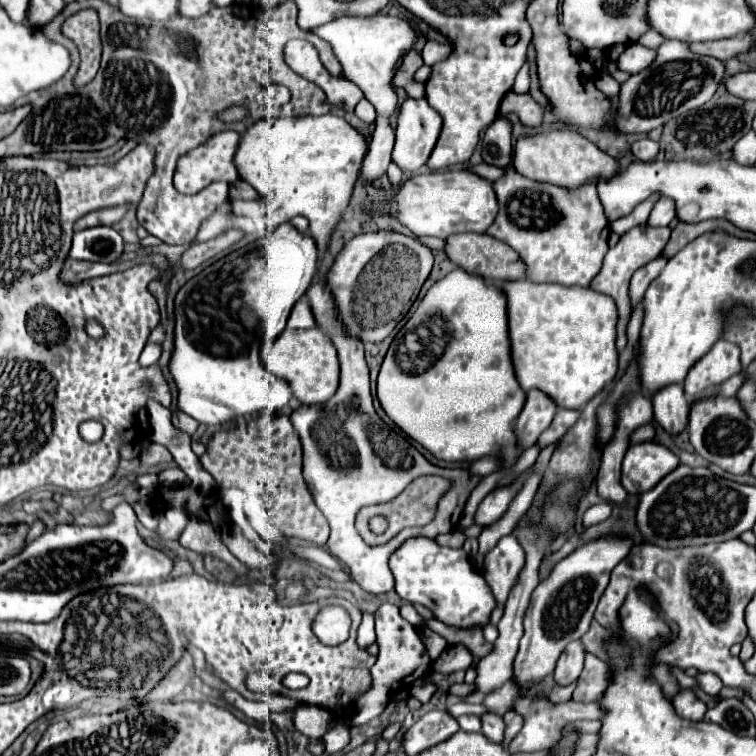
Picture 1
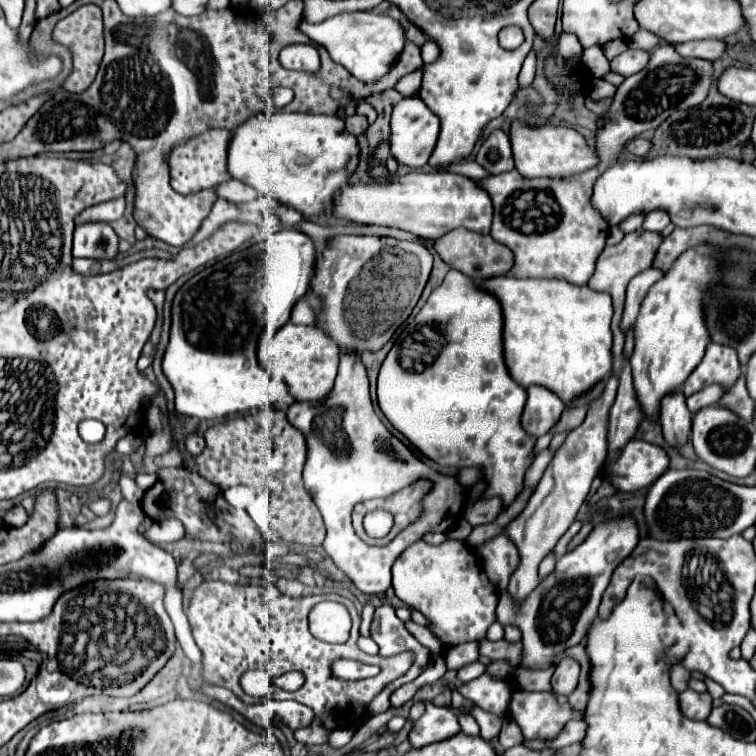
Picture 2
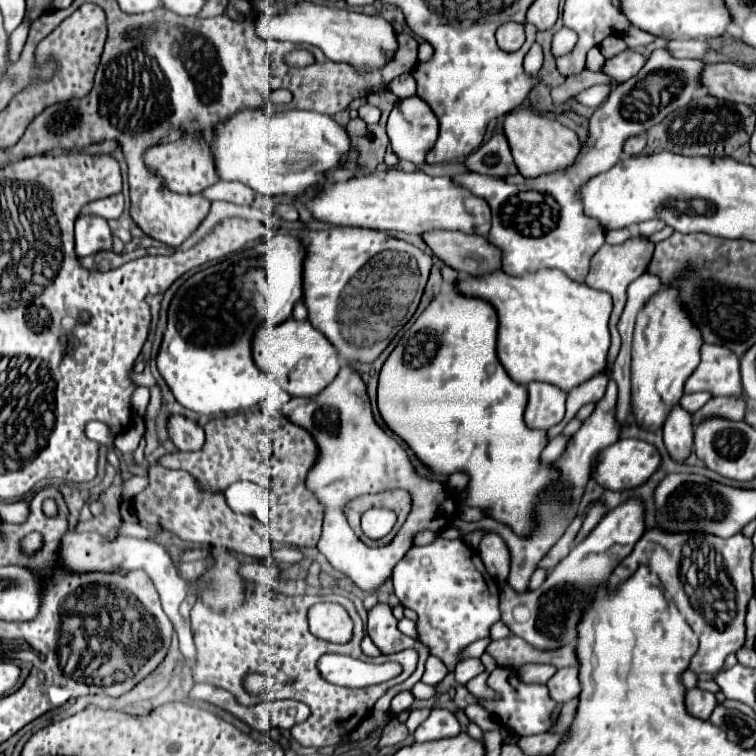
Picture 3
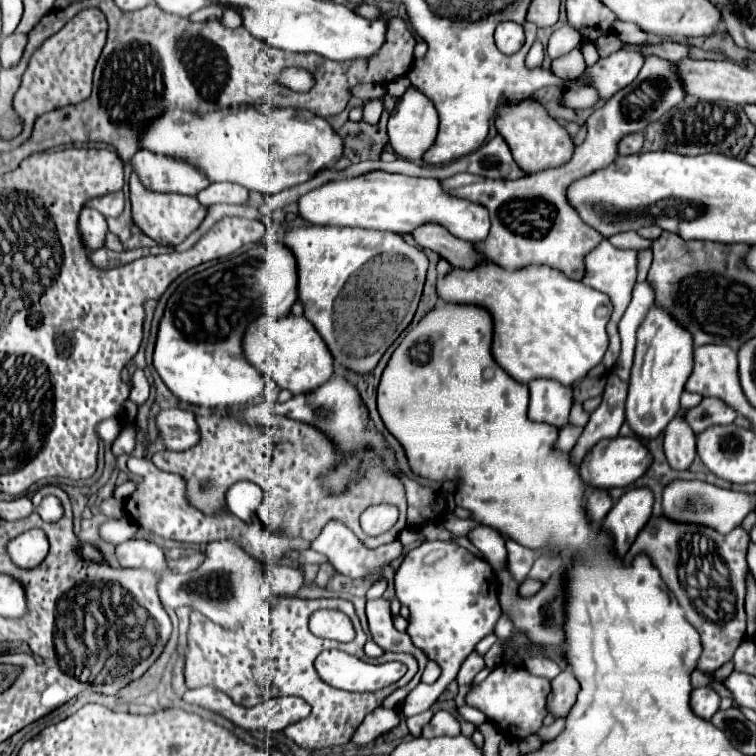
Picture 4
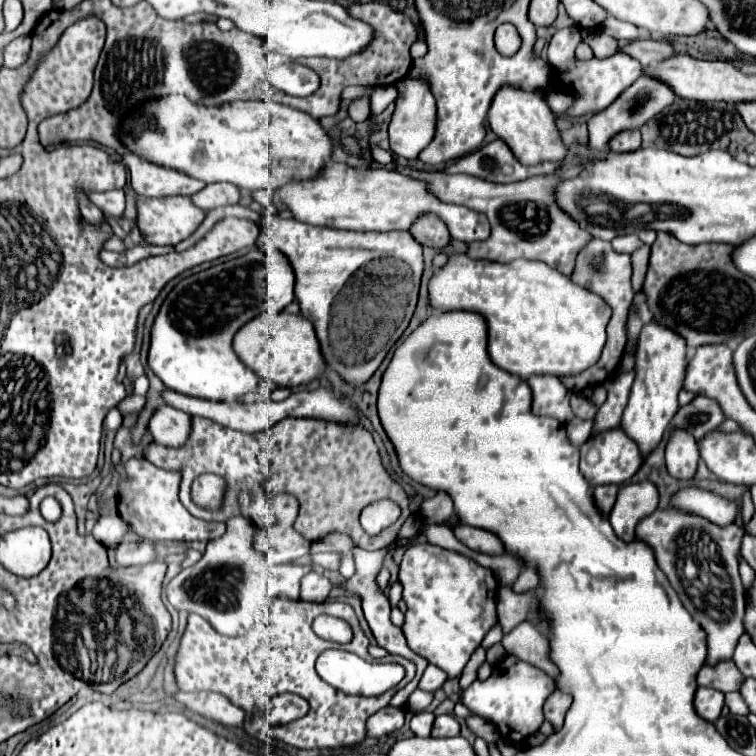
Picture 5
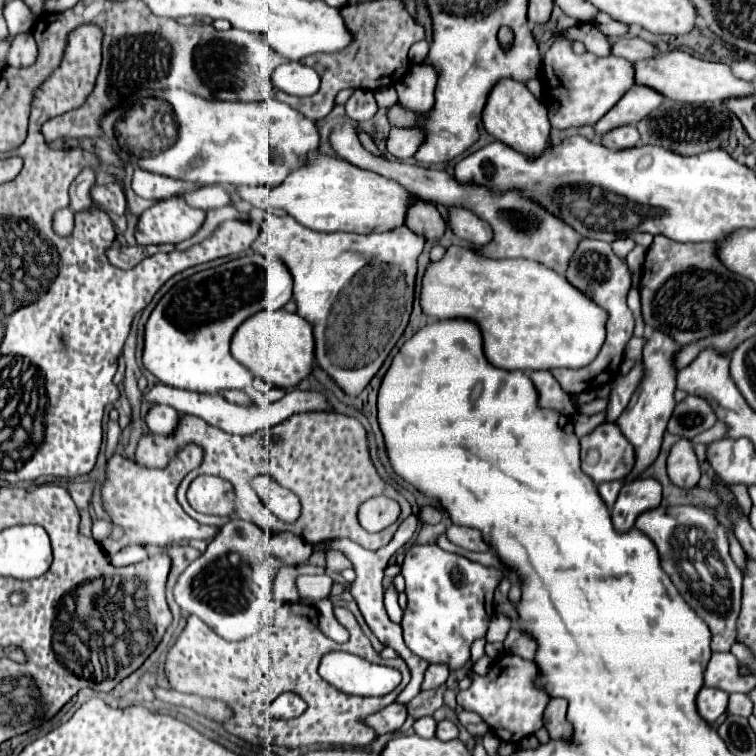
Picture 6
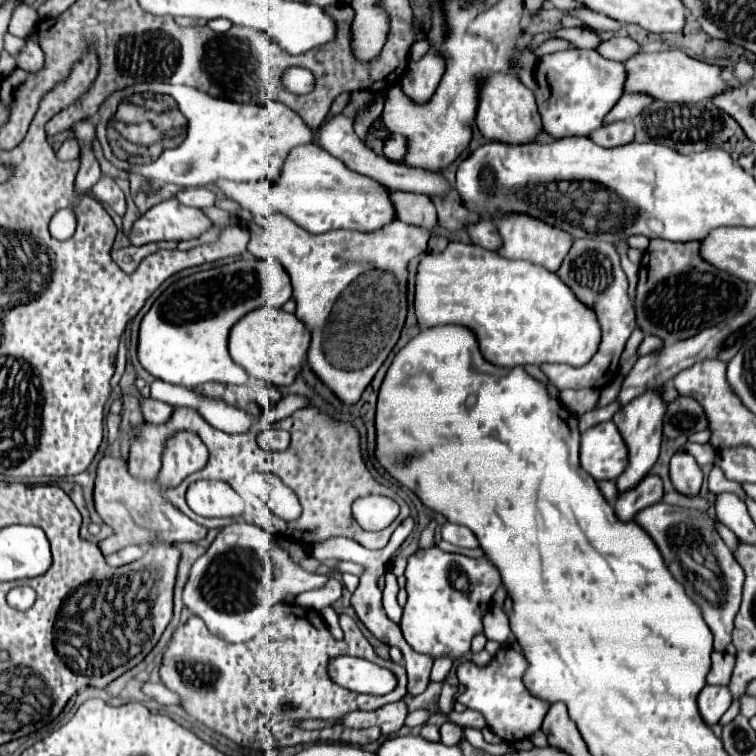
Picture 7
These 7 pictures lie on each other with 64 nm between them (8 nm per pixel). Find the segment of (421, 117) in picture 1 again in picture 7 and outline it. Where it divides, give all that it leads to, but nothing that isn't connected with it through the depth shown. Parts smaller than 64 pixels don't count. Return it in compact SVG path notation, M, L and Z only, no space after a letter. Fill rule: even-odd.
M430 44L428 52L418 62L408 64L408 70L402 76L402 90L410 98L426 102L434 94L444 70L446 70L444 56L440 56L436 46ZM392 134L392 136L384 142L384 156L386 156L388 160L392 160L392 162L402 162L404 152L406 152L406 140L404 140L404 136Z

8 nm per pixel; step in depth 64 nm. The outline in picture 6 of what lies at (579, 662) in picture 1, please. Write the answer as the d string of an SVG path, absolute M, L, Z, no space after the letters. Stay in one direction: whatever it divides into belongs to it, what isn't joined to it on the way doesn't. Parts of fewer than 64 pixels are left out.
M552 698L544 712L544 728L552 740L572 740L572 726L566 720L568 702L562 698Z

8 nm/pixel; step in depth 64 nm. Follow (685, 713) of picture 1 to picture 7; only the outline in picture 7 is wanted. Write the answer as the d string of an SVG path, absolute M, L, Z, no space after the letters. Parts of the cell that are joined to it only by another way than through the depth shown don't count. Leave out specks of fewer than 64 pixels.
M704 686L698 696L698 708L708 726L714 726L730 708L732 694L726 686Z

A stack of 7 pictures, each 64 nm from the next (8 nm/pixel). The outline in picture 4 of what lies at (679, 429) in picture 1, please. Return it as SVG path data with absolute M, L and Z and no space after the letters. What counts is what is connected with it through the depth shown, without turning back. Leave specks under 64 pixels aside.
M678 414L664 432L664 452L670 468L688 470L696 458L696 436Z

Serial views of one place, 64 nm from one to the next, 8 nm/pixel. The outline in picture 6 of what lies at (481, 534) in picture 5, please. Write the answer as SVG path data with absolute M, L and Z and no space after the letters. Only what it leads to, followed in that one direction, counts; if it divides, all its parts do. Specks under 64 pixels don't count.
M450 526L450 528L446 530L446 538L448 538L452 544L458 544L458 546L468 548L468 550L476 550L476 552L490 550L488 544L482 540L480 532L472 530L472 528L466 528L466 526Z

